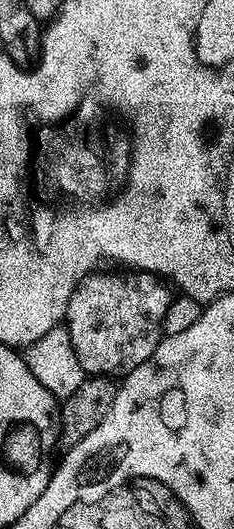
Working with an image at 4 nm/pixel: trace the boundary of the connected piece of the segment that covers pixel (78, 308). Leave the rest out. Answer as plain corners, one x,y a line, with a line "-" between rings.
129,271
126,272
126,277
121,273
100,272
94,272
77,286
69,300
63,325
69,330
71,347
75,347
79,367
83,367
86,375
121,379
126,373
139,367
139,363
152,357
155,347
161,342
164,316
167,315
171,300
170,286
154,274
144,271

